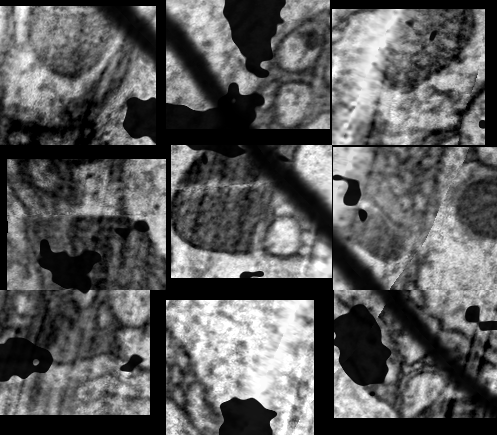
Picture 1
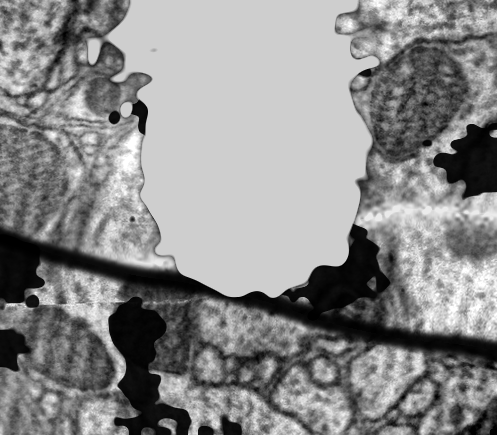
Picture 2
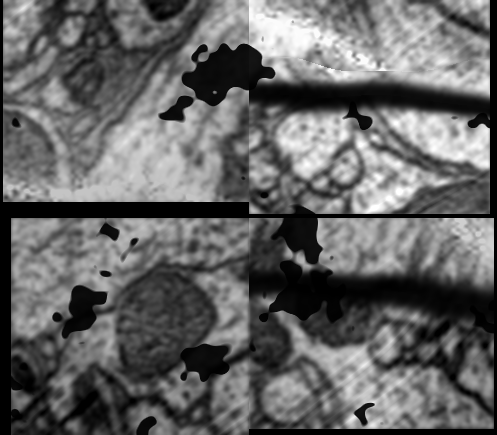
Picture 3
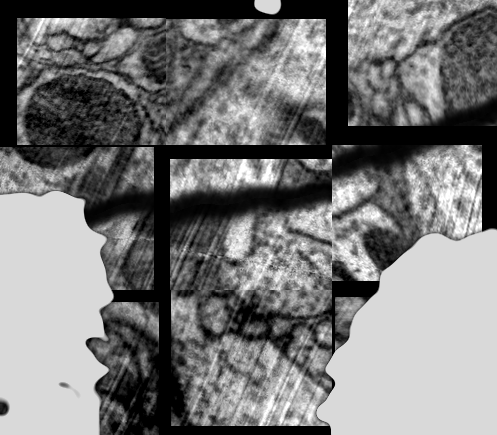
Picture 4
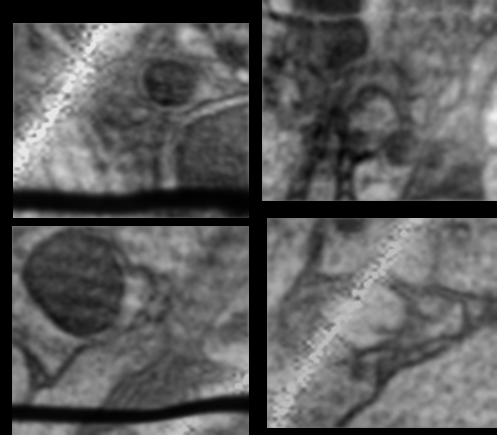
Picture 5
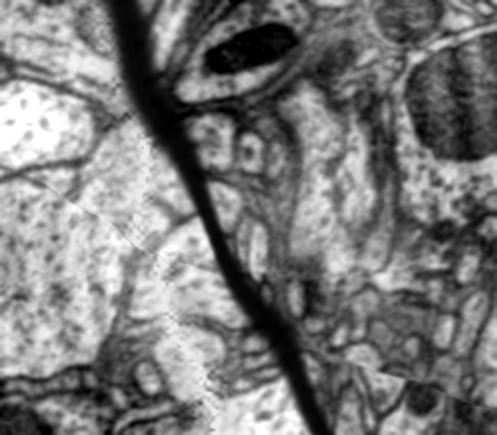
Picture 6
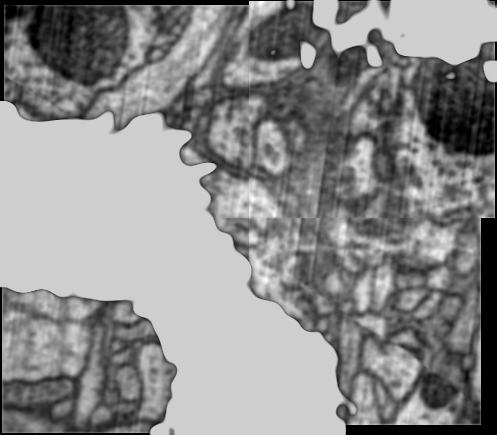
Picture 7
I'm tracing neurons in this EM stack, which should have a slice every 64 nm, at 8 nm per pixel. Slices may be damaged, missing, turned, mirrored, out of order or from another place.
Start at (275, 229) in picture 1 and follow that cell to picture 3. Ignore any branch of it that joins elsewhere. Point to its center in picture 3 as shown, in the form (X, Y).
(386, 346)

